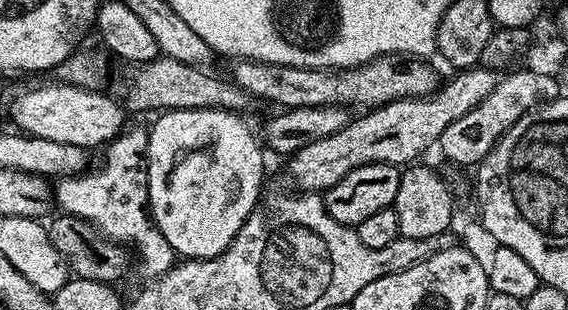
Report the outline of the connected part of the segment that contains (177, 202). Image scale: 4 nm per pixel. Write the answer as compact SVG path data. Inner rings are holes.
M202 108L201 110L165 110L157 118L160 119L154 124L151 123L148 131L148 208L152 215L152 220L162 232L162 236L166 236L166 244L170 244L172 251L181 259L202 259L218 256L232 243L234 236L238 236L238 228L242 228L242 224L248 219L250 212L262 197L260 185L264 182L265 147L262 145L257 131L255 134L252 131L251 124L244 119L247 117L241 116L234 110L211 110L210 108Z

